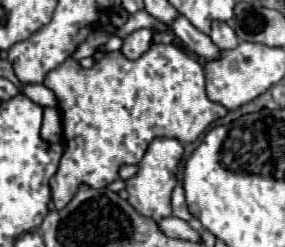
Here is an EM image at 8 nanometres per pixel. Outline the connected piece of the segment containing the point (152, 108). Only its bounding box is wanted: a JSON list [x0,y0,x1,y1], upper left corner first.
[43,43,229,209]

